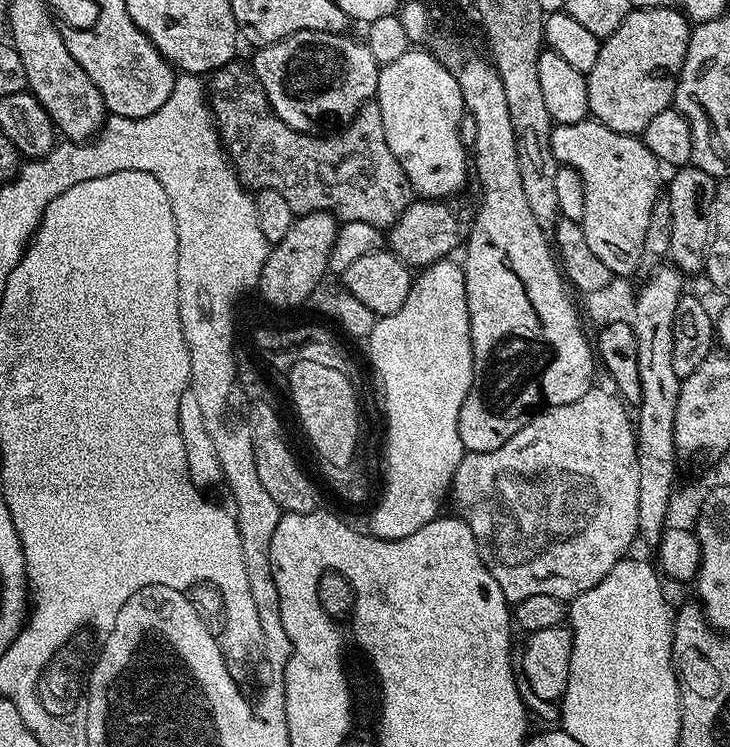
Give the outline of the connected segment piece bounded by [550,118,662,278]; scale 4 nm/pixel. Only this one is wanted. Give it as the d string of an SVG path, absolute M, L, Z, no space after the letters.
M585 118L573 124L556 124L550 138L550 150L557 165L578 170L584 183L586 214L582 223L586 242L590 242L590 250L598 254L598 258L611 270L613 277L630 275L635 270L636 263L641 263L646 242L646 226L650 222L656 197L662 192L660 160L650 154L643 139L610 130L606 125L599 124L595 118Z

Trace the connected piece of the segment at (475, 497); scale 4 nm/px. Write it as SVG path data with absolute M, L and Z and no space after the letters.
M600 386L593 387L592 391L582 394L578 402L549 408L533 416L526 426L522 426L522 430L518 430L518 434L514 434L514 438L498 446L498 450L468 452L458 462L458 470L454 474L450 489L450 504L452 500L453 506L456 507L455 515L464 520L466 526L470 526L476 549L486 570L490 570L494 582L498 582L502 594L509 602L531 598L533 594L550 594L550 598L571 602L578 594L590 590L590 586L602 582L602 578L606 578L606 574L614 570L616 563L629 555L628 547L634 542L637 543L640 527L638 526L638 458L634 420L625 401L619 395L609 392L603 392Z

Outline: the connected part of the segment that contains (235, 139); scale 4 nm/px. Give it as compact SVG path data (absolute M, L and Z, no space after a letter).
M233 62L216 69L207 81L206 95L221 145L241 184L249 190L278 190L296 216L329 212L340 222L370 222L370 226L387 230L412 203L412 184L398 158L394 158L394 150L390 150L386 142L382 110L376 103L363 104L356 115L341 127L344 128L341 132L333 136L320 136L324 134L299 132L286 126L286 122L274 114L256 73L247 63Z

